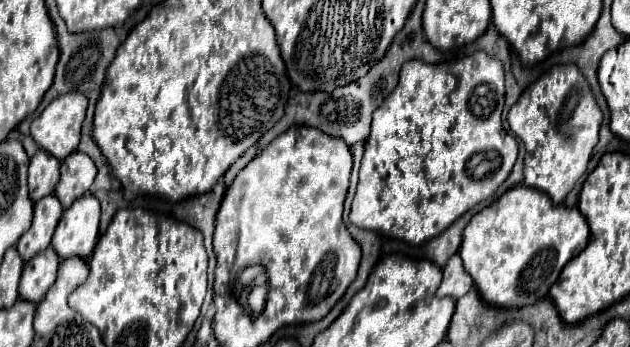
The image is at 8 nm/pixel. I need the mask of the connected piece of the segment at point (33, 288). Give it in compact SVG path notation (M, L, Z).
M49 246L41 254L31 258L29 262L25 262L23 268L25 268L25 280L21 274L19 296L29 302L39 304L41 298L45 298L49 286L53 286L53 282L55 282L55 274L59 268L59 256Z

